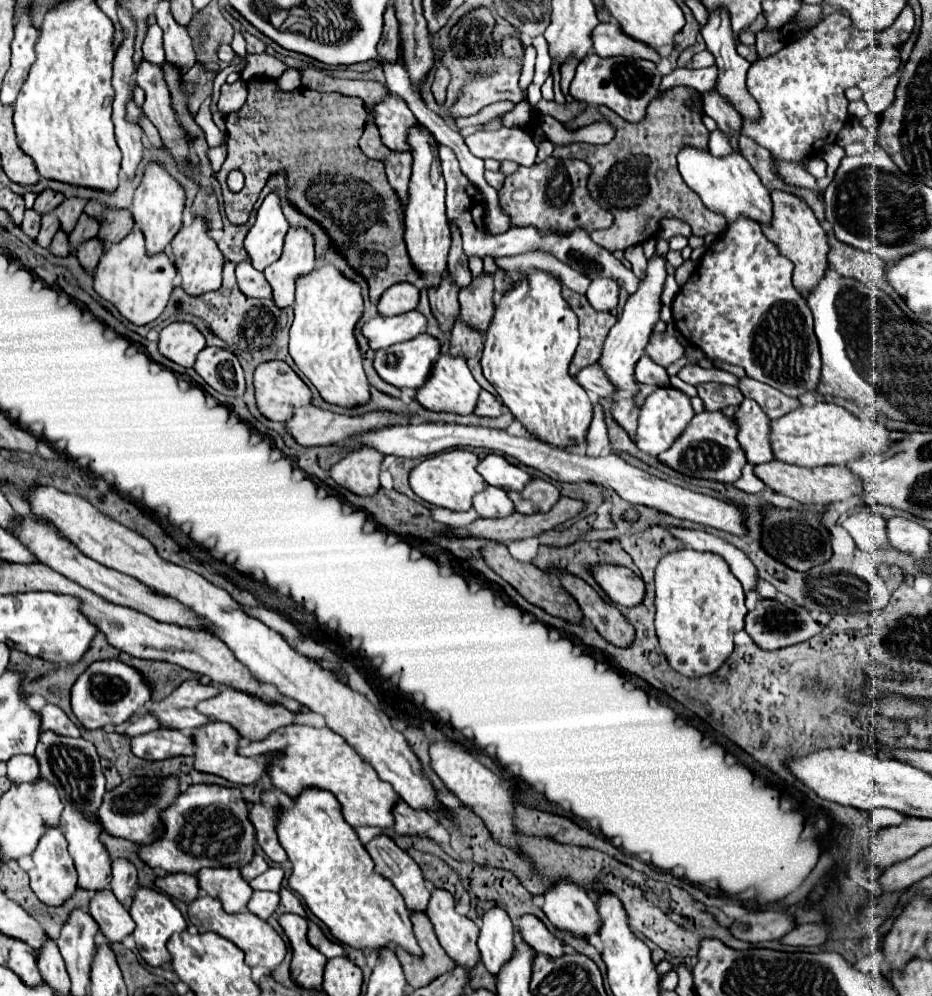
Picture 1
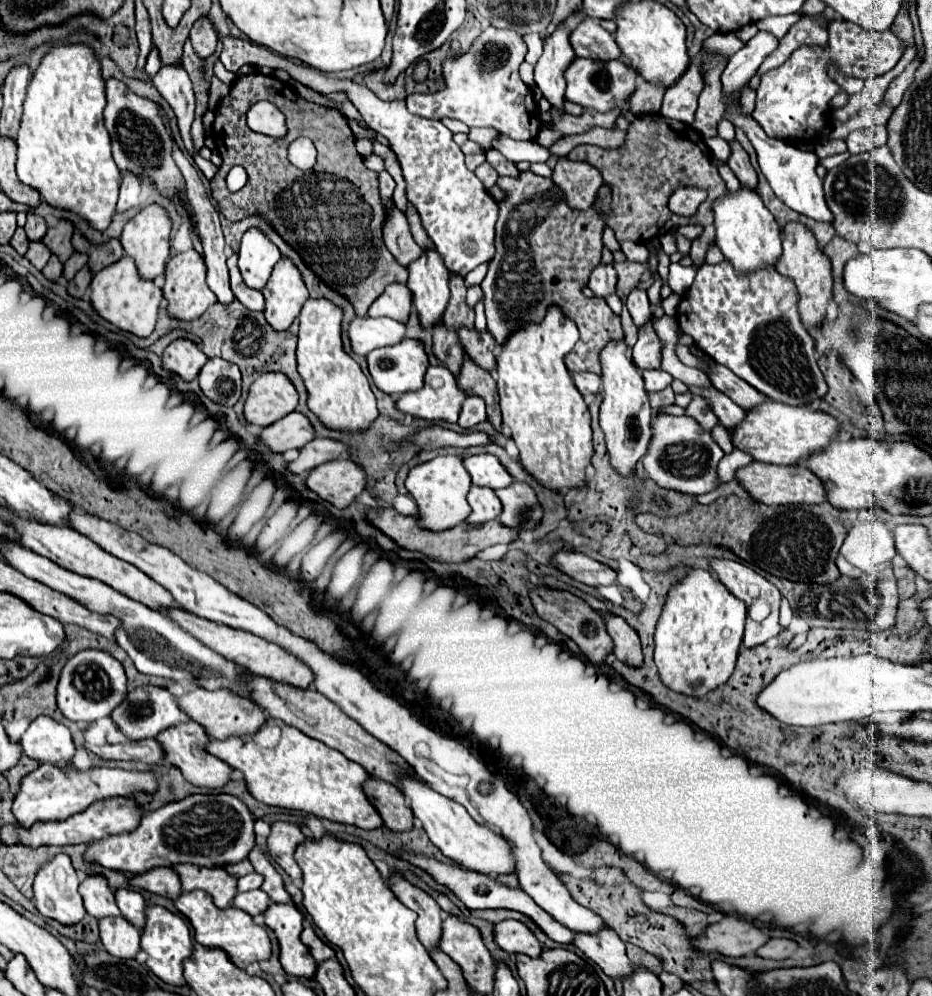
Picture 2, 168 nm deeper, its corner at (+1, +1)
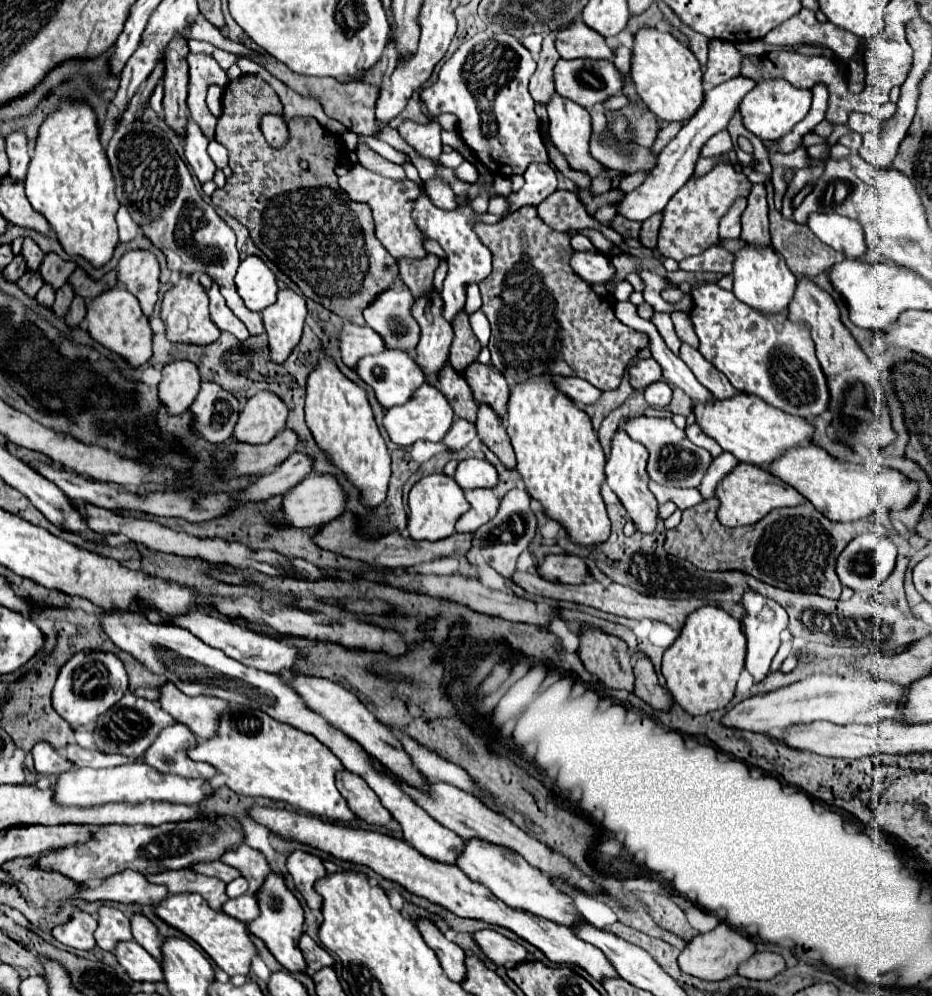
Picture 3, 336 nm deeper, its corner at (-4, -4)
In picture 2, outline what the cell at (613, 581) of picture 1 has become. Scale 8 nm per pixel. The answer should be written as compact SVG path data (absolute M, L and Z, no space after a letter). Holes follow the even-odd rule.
M558 551L552 559L554 563L560 565L564 573L568 573L572 579L590 585L590 587L604 587L616 581L616 571L610 569L608 565L590 559L584 553L578 551Z

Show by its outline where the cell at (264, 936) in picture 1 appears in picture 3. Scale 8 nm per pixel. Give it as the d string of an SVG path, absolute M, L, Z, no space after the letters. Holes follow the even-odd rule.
M167 894L165 900L159 902L159 906L153 908L153 912L169 926L177 928L191 940L195 940L211 958L213 962L225 970L229 976L247 976L251 968L251 958L257 954L255 946L249 940L247 926L239 920L233 920L231 916L223 912L215 912L207 906L207 902L199 894Z

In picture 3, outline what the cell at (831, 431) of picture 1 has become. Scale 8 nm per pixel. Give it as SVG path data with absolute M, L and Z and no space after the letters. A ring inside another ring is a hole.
M735 394L727 400L713 400L711 404L693 404L695 422L707 436L711 436L725 452L731 452L739 462L767 468L777 456L793 446L807 446L813 436L813 426L803 418L789 416L787 412L769 406L757 396Z

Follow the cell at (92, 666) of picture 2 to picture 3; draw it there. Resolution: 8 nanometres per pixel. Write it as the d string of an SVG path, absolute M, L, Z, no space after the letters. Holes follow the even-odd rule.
M83 650L63 664L53 688L53 708L61 718L65 718L71 724L73 722L93 724L103 712L107 712L113 704L117 704L119 698L123 698L125 690L127 690L127 672L115 654L99 650Z

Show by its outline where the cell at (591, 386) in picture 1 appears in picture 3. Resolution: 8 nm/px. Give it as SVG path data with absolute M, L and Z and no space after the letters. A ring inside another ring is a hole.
M561 378L553 380L555 388L559 392L565 392L575 404L595 404L595 400L599 400L601 390L597 390L595 386L591 386L587 380L579 380L579 378Z

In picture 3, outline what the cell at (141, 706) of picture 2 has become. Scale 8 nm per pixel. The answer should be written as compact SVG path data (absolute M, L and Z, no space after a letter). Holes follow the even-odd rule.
M127 694L119 700L119 704L111 706L107 710L107 714L99 716L93 736L95 736L95 746L99 752L105 754L121 754L127 758L141 758L145 754L145 750L153 744L153 740L157 738L157 734L165 728L165 726L173 726L175 720L163 712L159 708L159 704L145 700L145 698L137 698L133 694Z

